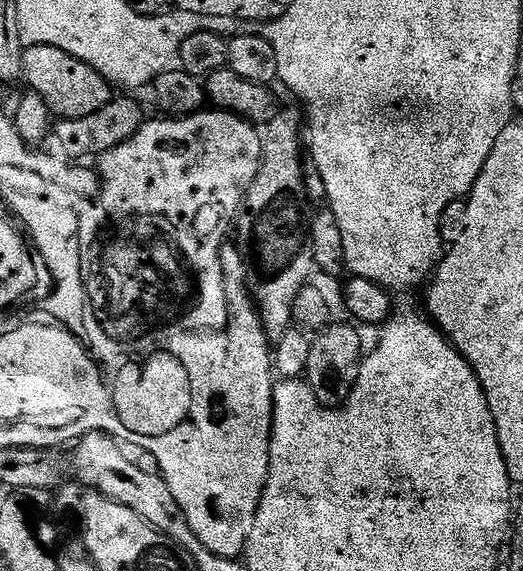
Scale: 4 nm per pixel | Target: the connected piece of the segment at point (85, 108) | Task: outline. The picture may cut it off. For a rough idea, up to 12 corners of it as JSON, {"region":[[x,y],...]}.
{"region":[[25,48],[23,80],[60,119],[94,115],[113,86],[74,55]]}

